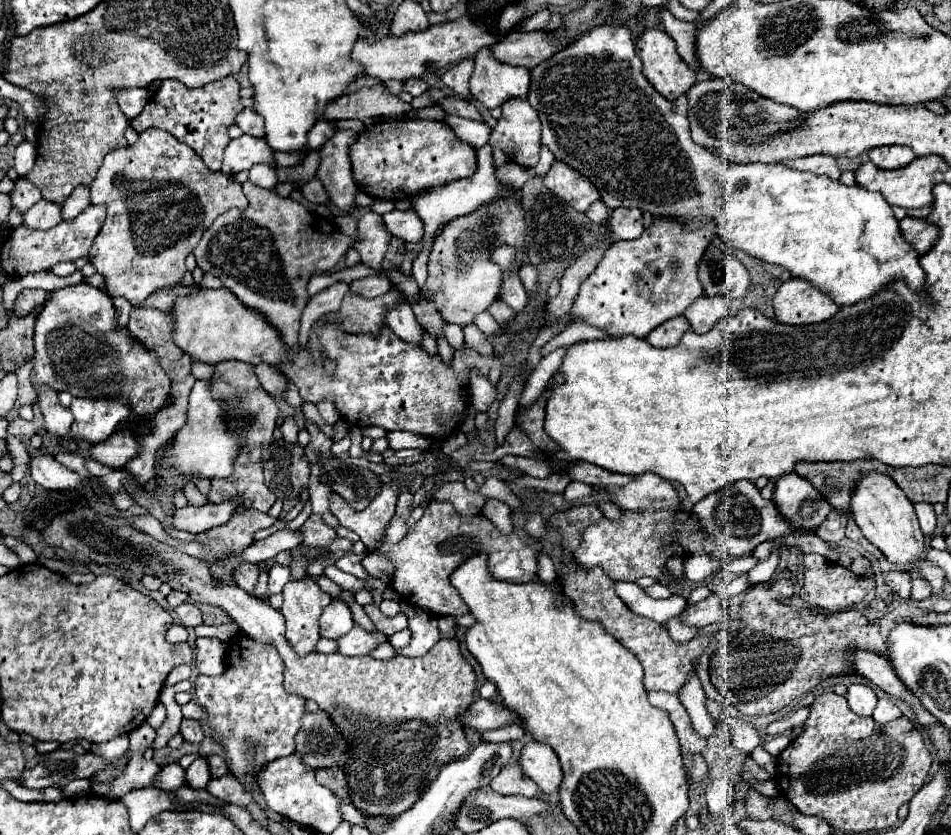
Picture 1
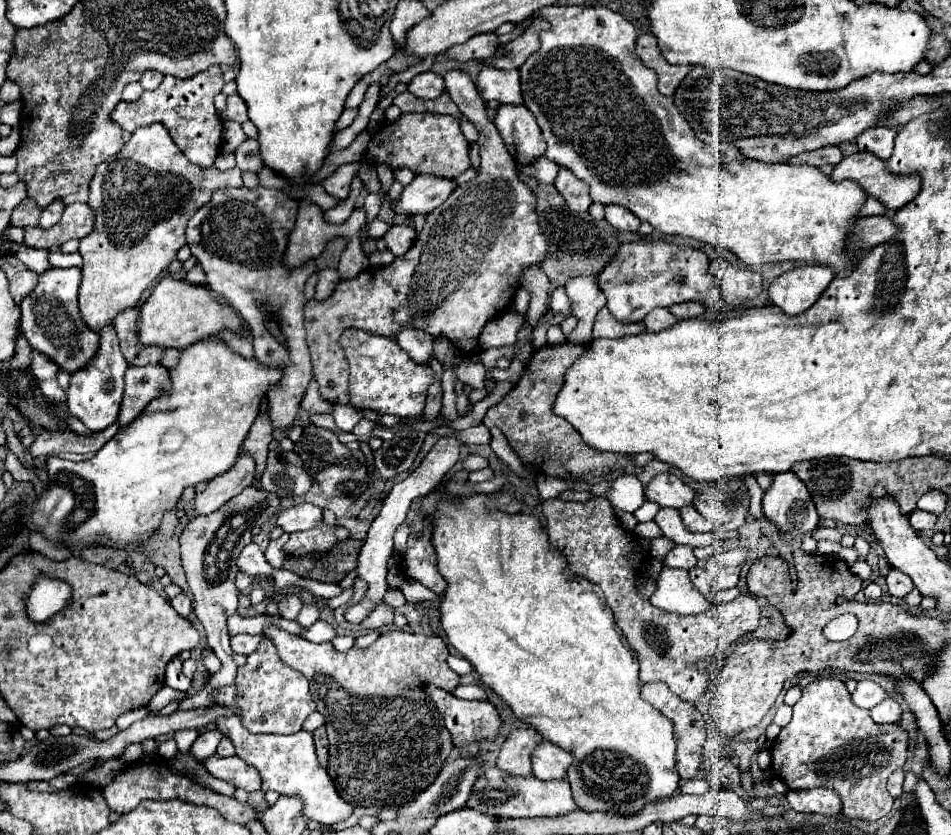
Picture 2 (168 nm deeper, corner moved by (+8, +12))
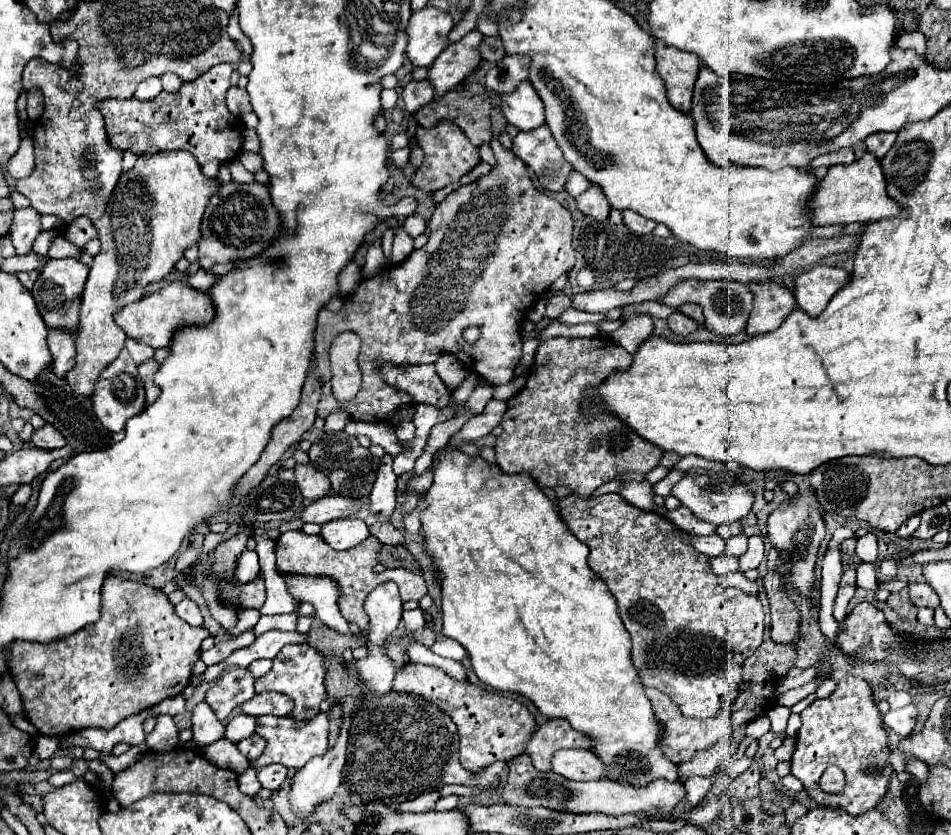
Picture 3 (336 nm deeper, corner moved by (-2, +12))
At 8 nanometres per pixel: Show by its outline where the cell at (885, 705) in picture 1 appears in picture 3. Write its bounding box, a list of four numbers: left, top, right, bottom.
[883,704,917,736]

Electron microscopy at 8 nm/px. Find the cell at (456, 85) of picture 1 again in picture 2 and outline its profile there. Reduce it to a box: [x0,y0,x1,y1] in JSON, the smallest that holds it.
[305,68,547,404]

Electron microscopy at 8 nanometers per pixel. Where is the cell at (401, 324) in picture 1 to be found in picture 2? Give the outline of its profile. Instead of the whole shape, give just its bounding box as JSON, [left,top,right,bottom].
[397,326,433,364]

